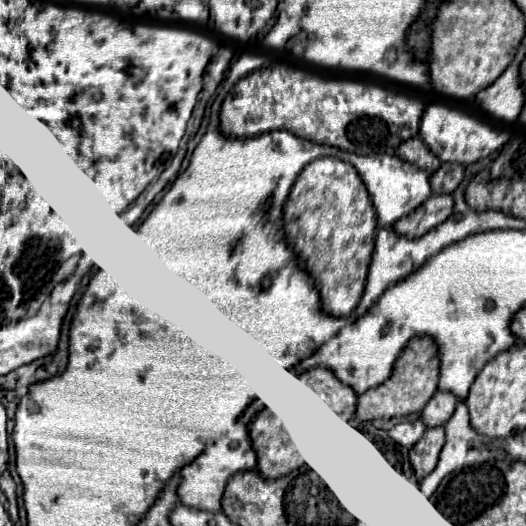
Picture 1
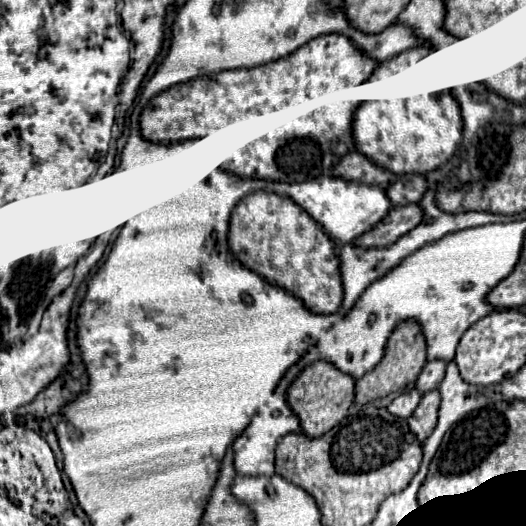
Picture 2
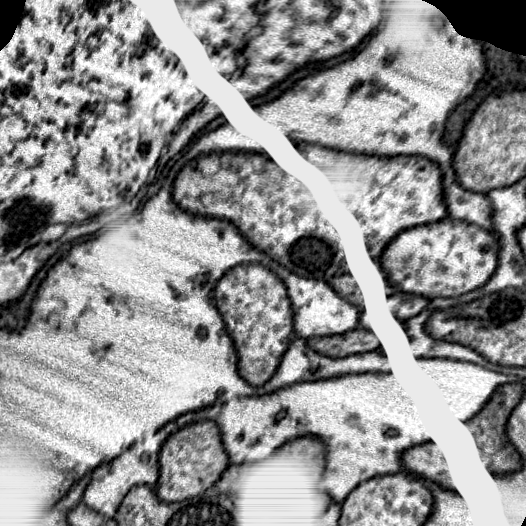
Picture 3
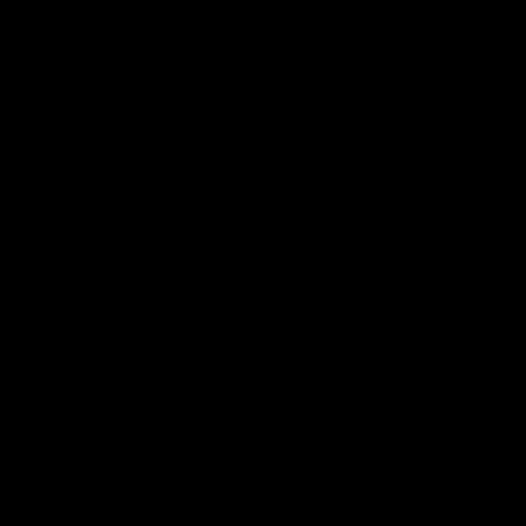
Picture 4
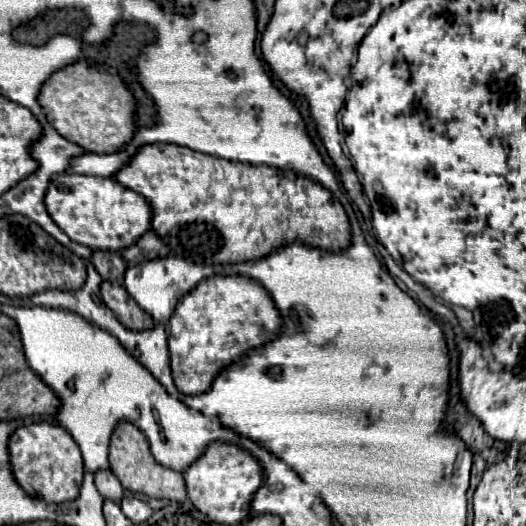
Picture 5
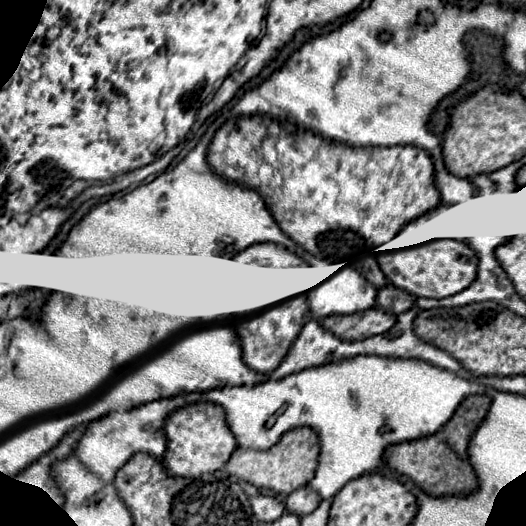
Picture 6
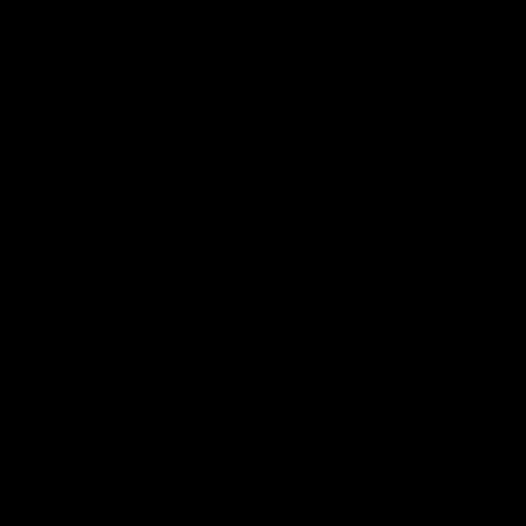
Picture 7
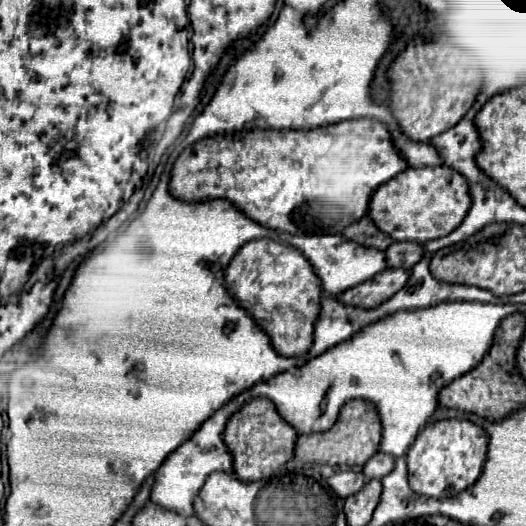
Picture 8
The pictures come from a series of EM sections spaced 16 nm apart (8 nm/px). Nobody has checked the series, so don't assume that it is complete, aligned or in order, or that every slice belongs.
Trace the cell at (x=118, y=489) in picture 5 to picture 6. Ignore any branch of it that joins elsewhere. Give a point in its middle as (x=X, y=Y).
(x=305, y=501)

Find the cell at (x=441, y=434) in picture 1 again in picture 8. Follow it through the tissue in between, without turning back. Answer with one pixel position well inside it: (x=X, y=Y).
(x=358, y=509)

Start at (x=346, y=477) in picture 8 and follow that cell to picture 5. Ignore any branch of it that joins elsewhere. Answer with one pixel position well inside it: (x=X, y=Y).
(x=134, y=509)

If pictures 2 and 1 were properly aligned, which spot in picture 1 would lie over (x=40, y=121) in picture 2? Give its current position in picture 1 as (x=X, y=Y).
(x=106, y=109)

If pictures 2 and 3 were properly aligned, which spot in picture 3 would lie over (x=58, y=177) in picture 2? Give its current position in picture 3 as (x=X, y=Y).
(x=82, y=195)

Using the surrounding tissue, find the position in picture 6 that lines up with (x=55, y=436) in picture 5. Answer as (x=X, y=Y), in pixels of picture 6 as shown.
(x=376, y=485)

